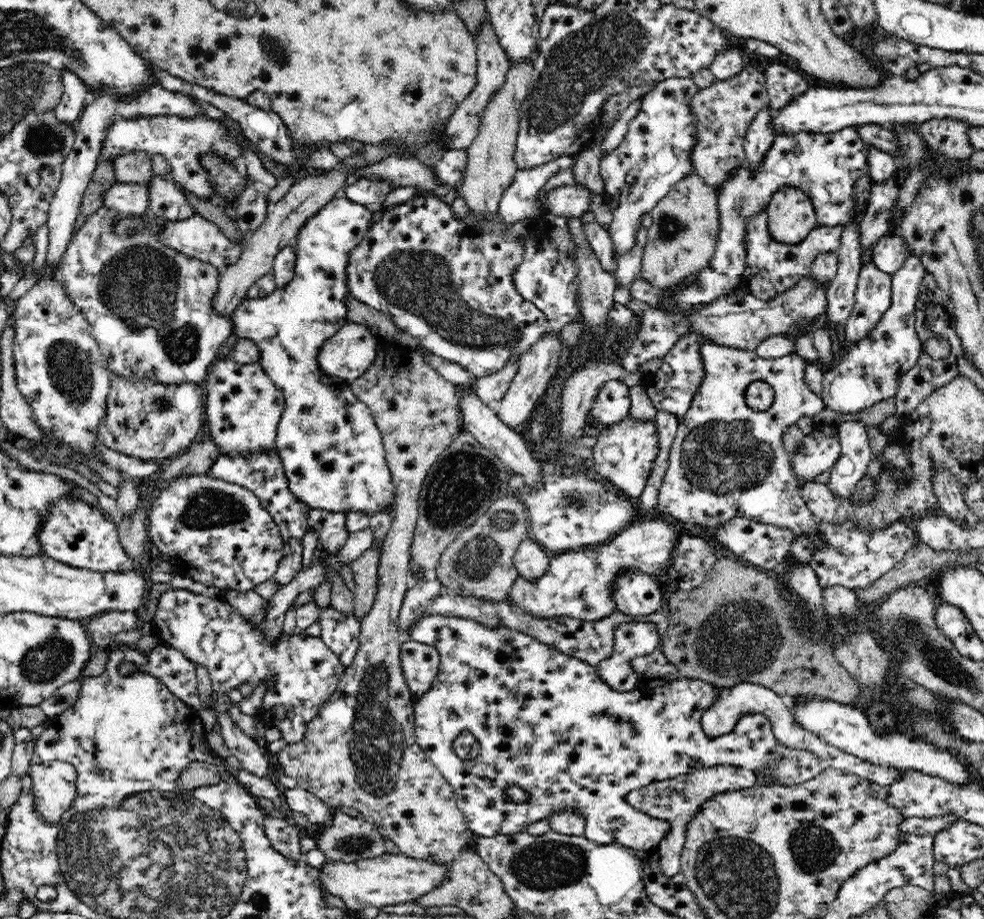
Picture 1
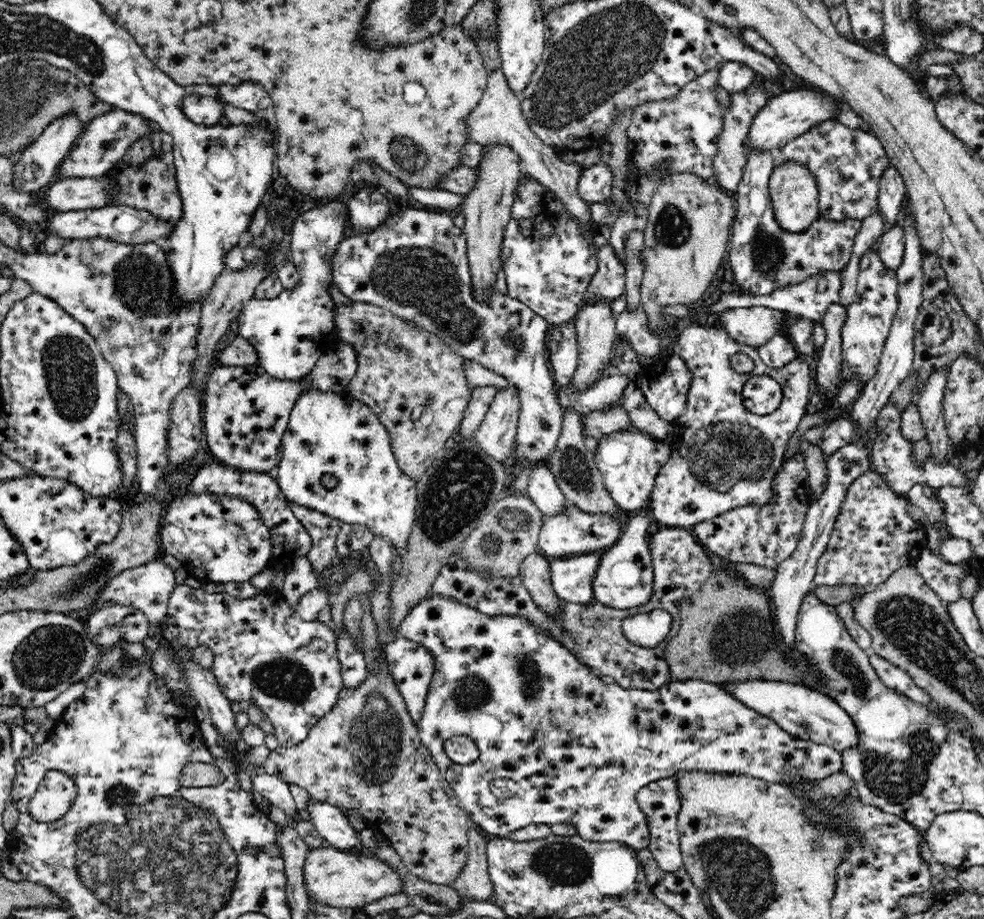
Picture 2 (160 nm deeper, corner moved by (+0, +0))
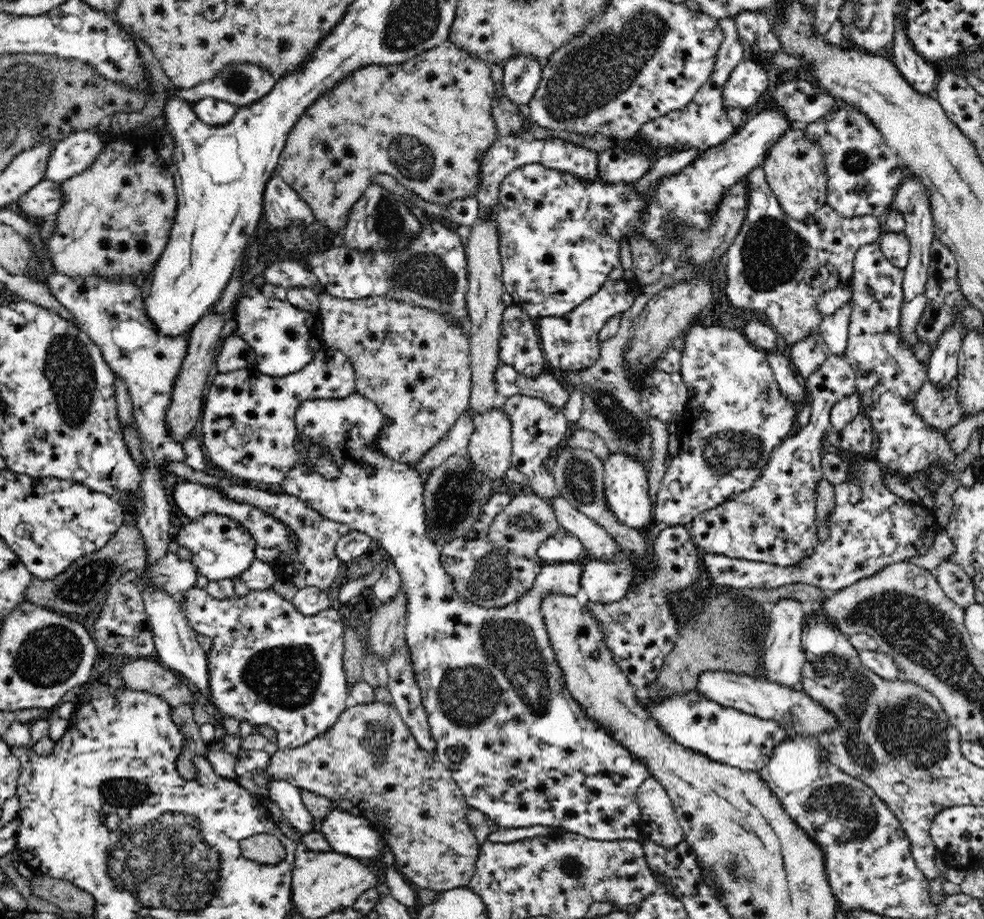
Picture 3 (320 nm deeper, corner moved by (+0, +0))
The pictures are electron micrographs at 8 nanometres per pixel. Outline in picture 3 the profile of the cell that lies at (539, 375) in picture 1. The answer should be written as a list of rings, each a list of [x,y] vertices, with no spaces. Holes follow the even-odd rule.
[[[500,404],[478,415],[473,423],[475,429],[467,447],[467,457],[482,476],[495,481],[511,467],[510,419]]]

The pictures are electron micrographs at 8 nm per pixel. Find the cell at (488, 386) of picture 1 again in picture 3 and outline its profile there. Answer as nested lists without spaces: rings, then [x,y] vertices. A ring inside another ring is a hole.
[[[469,409],[451,426],[448,434],[441,438],[430,453],[426,453],[417,465],[412,466],[422,477],[426,476],[436,466],[440,466],[444,460],[452,456],[460,449],[467,449],[470,437],[475,429],[473,423],[477,418],[476,414],[471,414]]]

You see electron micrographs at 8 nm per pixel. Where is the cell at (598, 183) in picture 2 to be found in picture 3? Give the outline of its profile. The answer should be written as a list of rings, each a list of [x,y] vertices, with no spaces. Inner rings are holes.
[[[617,143],[599,154],[597,175],[600,182],[607,185],[634,184],[652,169],[661,155],[639,144],[633,154],[624,153],[621,147],[622,143]]]

